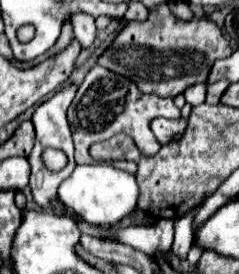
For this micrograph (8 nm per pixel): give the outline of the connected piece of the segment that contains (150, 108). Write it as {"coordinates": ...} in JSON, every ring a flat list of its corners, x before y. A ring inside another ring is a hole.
{"coordinates":[[96,65,86,75,84,83,76,91,74,101,68,107,68,121,76,147,76,163,94,163,94,159,88,155,90,145,110,139,116,133,130,135,144,155,156,155,160,151,160,145,150,129,150,121,156,117,180,119,180,109,174,105,172,99,144,95,130,79]]}

